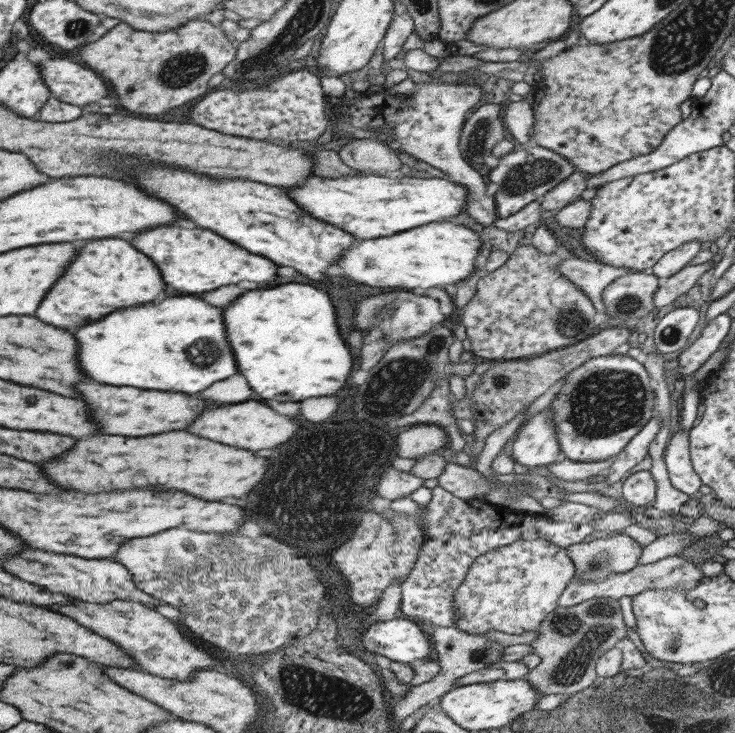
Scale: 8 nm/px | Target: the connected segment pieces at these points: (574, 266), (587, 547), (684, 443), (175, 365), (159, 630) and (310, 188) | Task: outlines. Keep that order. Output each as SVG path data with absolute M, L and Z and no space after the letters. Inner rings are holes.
M573 256L562 260L554 269L576 284L592 302L594 309L601 312L606 310L600 297L603 289L616 278L632 272L628 268L617 268L599 261L587 261Z
M615 533L609 537L593 535L589 540L566 546L565 549L566 555L571 559L574 568L572 579L582 578L582 580L601 582L610 576L610 574L629 572L629 570L635 568L638 565L637 558L639 558L643 547L639 546L626 533Z
M676 431L668 441L662 455L668 480L675 490L689 497L702 484L691 466L688 432Z
M173 296L153 306L143 304L111 312L79 328L75 340L79 344L77 360L81 370L87 378L101 384L195 394L237 372L233 352L225 338L221 310L193 296ZM193 346L197 354L189 356Z
M72 599L69 606L50 606L63 616L68 616L83 628L104 636L125 651L145 673L173 680L192 678L198 670L219 668L219 664L187 640L181 630L153 608L128 600L112 600L105 604L87 603Z
M367 173L339 178L312 175L308 176L306 180L302 180L299 186L288 186L288 188L281 189L302 208L302 211L352 234L356 239L391 236L395 232L403 232L430 222L441 222L441 220L455 221L453 217L464 210L468 195L468 190L463 185L458 185L449 179L384 177Z

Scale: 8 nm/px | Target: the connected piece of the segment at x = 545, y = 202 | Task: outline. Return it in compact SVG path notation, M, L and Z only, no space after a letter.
M573 171L567 178L550 188L539 200L542 210L561 209L579 198L586 188L587 174Z

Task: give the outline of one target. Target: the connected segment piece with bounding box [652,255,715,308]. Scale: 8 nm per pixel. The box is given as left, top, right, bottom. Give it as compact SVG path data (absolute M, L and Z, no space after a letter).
M714 255L705 263L687 265L669 278L660 281L657 290L653 293L654 306L659 308L670 305L681 294L684 295L687 290L692 289L699 276L703 276L703 273L709 270L713 260L715 260Z

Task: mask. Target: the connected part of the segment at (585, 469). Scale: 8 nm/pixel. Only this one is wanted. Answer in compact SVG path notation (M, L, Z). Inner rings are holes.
M609 457L603 462L575 462L574 460L561 459L560 462L553 461L547 464L547 470L562 481L585 481L592 476L597 476L599 472L608 470L608 467L613 463L614 457Z

